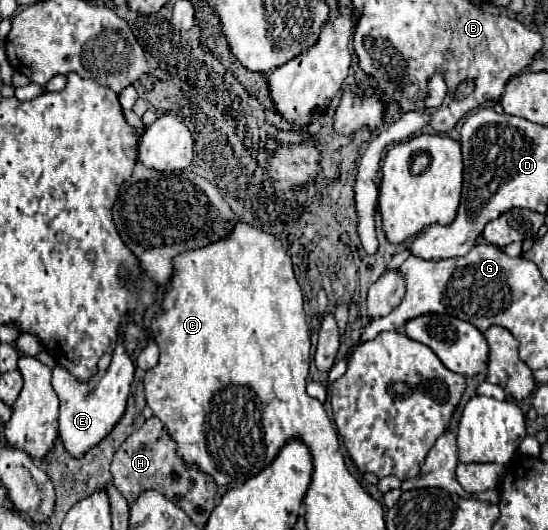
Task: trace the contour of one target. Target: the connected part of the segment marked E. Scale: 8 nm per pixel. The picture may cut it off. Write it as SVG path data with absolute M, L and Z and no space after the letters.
M119 342L113 352L113 362L107 370L99 370L89 382L79 382L75 376L65 372L65 368L53 368L53 390L59 396L59 438L65 450L73 458L83 458L85 452L97 446L121 420L125 414L131 380L133 380L133 360L125 354L123 344Z

